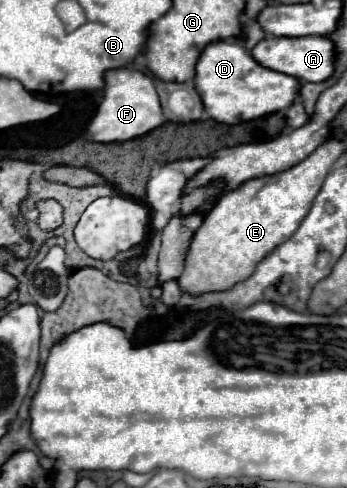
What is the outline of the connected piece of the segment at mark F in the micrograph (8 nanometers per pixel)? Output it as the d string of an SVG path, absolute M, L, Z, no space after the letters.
M118 68L118 70L108 70L104 74L104 80L106 80L104 98L96 110L96 116L92 118L92 122L88 126L88 130L94 132L92 140L96 140L96 142L124 142L124 140L144 136L150 130L158 128L166 122L158 92L154 88L154 80L150 76L146 76L138 70Z

